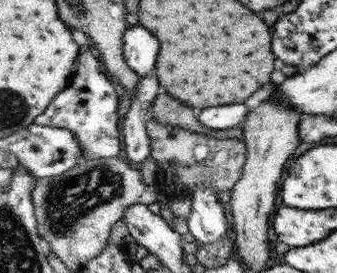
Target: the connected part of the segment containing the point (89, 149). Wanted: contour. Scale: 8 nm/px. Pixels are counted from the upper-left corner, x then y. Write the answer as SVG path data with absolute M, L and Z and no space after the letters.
M84 52L84 55L80 55L80 67L76 71L76 79L72 81L72 87L60 93L60 99L56 99L50 109L36 118L35 123L70 130L82 144L85 160L118 157L120 131L116 85L108 75L102 75L100 63L92 53Z

